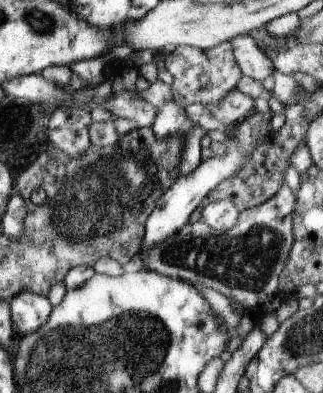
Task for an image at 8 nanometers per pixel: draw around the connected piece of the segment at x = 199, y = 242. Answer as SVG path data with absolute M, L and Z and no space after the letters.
M286 184L266 203L240 213L230 231L216 232L201 220L188 222L172 238L146 249L141 267L192 285L209 287L236 300L246 310L272 307L280 298L279 275L284 271L294 242L294 206L294 192Z

